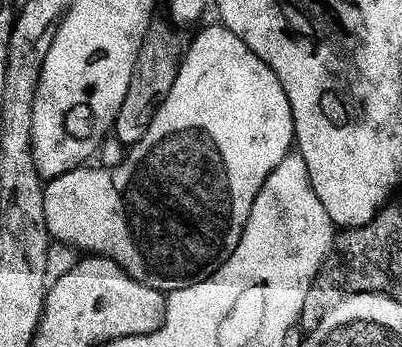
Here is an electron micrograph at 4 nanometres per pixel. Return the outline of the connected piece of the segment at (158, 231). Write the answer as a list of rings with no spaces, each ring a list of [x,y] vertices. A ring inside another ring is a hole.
[[[221,24],[206,26],[191,42],[189,39],[172,88],[166,97],[158,103],[153,118],[146,126],[144,136],[140,136],[138,143],[125,151],[126,159],[119,166],[114,166],[111,170],[93,170],[93,165],[83,164],[74,170],[51,178],[45,183],[43,214],[47,232],[51,239],[65,242],[79,251],[112,259],[132,280],[136,280],[148,288],[163,292],[179,290],[211,273],[230,257],[246,226],[259,188],[264,184],[266,177],[277,168],[280,160],[284,160],[287,154],[291,153],[294,145],[292,108],[288,104],[288,96],[284,96],[284,88],[280,84],[276,72],[272,72],[272,68],[263,58],[256,56],[256,52],[252,52],[252,48],[248,48],[248,44],[244,44],[244,40],[240,40],[240,36],[236,36],[225,26]]]

